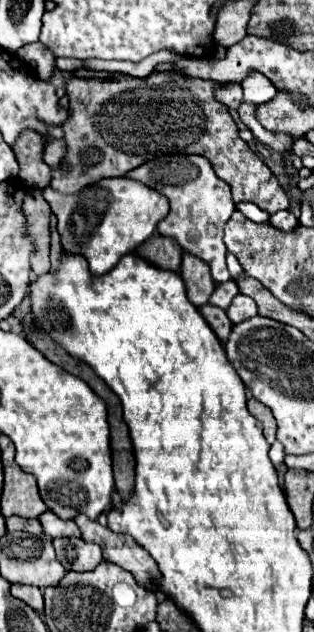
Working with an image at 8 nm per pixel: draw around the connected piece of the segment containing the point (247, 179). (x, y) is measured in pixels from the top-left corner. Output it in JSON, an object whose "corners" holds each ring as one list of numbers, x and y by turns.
{"corners":[[154,71,146,79,70,79,66,83,70,119,62,125,64,141,68,143,64,159,70,161,72,169,80,169,82,175,68,175,68,171,52,169,50,187,60,193,74,193,104,177,122,177,162,153,184,153,206,157,216,175,230,185,234,203,252,201,268,215,290,209,290,197,278,179,246,141,238,137,228,109,214,101,216,87,218,85,212,81,166,71]]}

